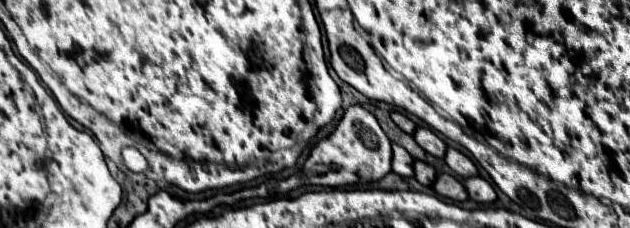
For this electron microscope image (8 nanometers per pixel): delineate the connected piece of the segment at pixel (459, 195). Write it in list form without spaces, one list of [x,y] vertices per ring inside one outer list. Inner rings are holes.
[[[438,175],[436,183],[432,187],[440,197],[446,197],[452,201],[466,201],[468,199],[466,187],[458,179],[454,179],[452,175]]]

